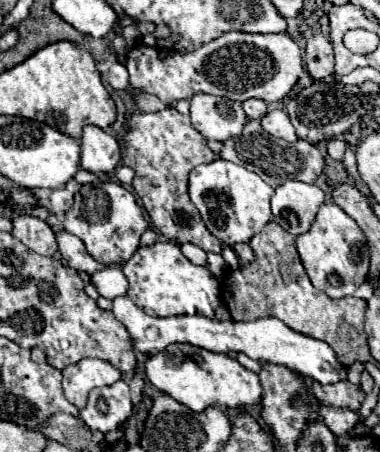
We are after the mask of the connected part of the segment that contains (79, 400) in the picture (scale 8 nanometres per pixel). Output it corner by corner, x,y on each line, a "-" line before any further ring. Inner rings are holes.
82,359
76,365
68,365
62,373
64,373
62,379
64,395
78,409
86,405
90,389
112,385
122,377
116,367
112,367
108,361
102,359

